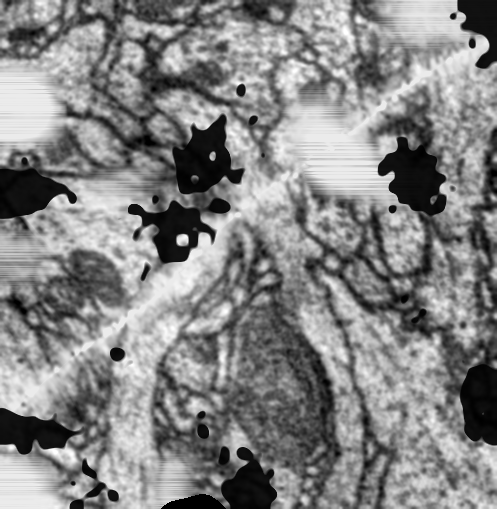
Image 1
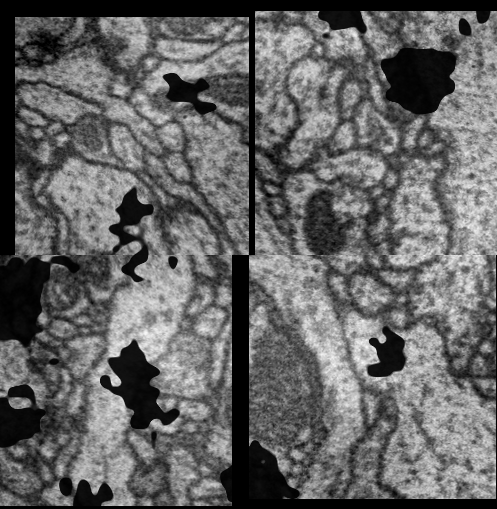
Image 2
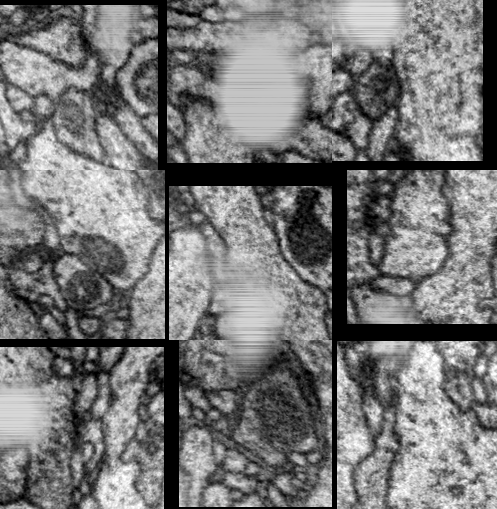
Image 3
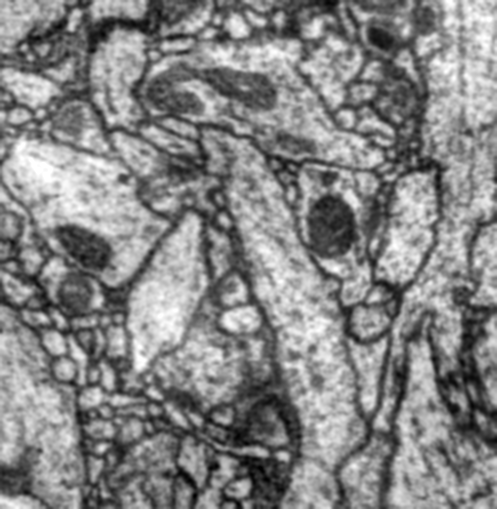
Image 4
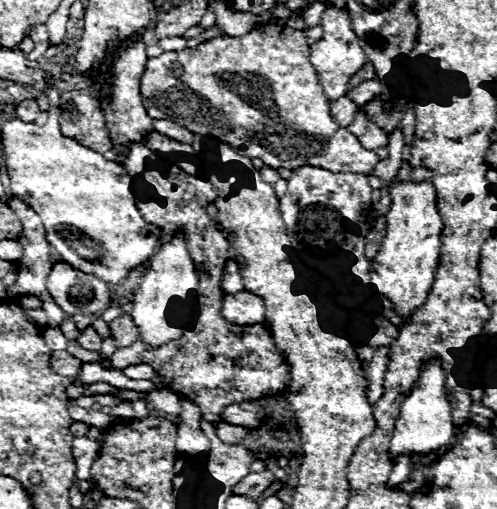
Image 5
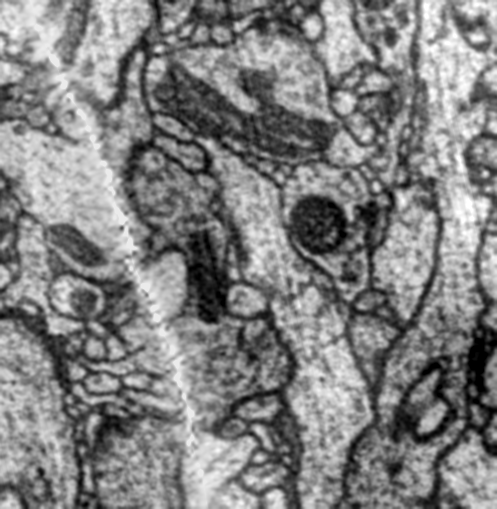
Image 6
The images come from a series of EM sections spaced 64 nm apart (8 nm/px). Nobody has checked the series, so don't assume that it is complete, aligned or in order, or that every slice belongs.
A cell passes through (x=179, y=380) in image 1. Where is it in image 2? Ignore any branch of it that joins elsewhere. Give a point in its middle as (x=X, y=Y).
(x=184, y=373)

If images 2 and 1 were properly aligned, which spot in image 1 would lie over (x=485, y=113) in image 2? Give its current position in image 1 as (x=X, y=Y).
(x=476, y=109)

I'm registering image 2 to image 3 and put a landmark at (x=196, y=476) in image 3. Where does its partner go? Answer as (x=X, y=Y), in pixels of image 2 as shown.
(x=181, y=489)

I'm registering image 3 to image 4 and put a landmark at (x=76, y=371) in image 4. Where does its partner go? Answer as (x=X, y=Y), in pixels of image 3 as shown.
(x=76, y=370)

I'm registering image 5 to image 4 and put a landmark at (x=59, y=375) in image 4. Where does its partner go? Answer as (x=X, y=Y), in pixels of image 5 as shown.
(x=54, y=367)

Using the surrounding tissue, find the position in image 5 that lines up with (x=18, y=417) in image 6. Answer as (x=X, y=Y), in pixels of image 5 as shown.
(x=16, y=410)

